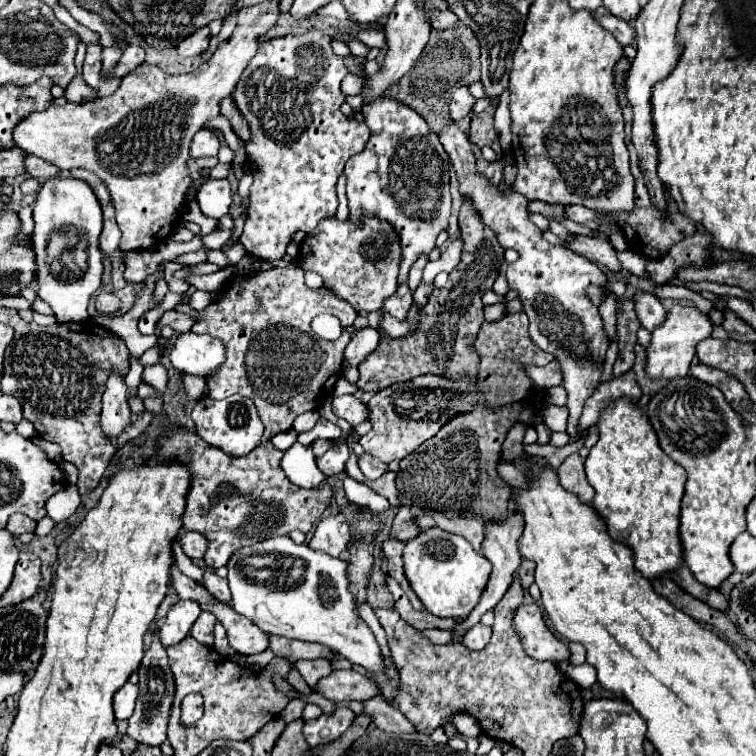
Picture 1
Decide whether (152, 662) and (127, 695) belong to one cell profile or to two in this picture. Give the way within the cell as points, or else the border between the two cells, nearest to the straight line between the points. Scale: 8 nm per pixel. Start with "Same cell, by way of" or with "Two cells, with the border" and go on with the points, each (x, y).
Two cells, with the border (128, 720), (133, 716), (133, 713), (135, 712), (136, 702), (139, 698), (138, 685)

